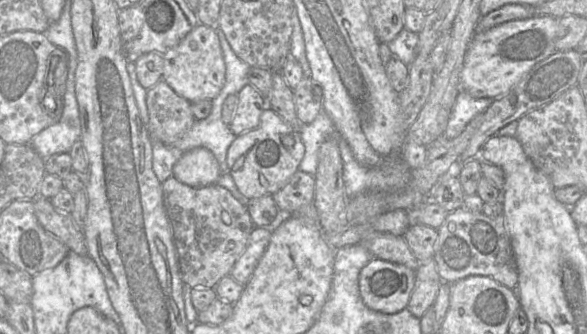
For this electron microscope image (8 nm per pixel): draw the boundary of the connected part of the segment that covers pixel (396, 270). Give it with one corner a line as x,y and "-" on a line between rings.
373,258
359,274
359,292
371,310
395,314
407,308
415,271
405,265

